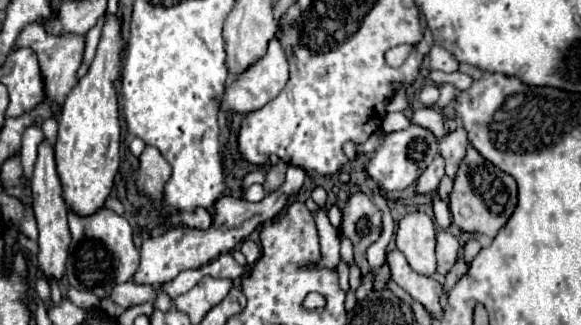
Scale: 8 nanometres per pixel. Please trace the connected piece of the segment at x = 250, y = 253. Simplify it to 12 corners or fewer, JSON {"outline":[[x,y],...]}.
{"outline":[[250,239],[240,243],[248,265],[260,255],[258,245]]}

